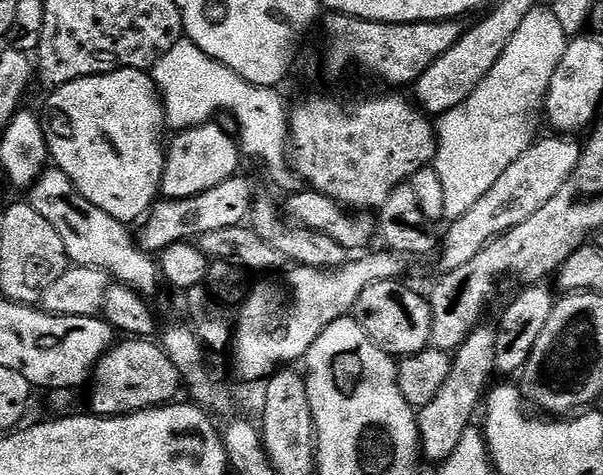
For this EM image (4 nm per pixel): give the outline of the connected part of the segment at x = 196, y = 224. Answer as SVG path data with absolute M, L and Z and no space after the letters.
M236 174L220 182L220 186L204 194L196 194L187 200L159 199L145 217L141 225L142 233L137 233L136 239L143 252L157 254L168 246L209 234L212 230L224 230L228 226L246 224L255 199L253 186L242 177L242 174Z

